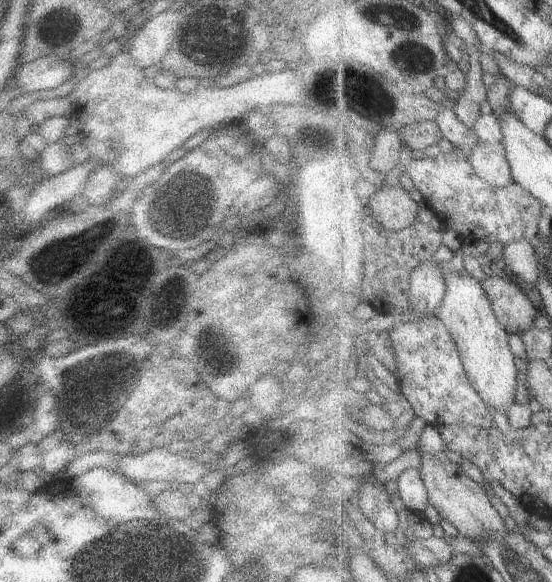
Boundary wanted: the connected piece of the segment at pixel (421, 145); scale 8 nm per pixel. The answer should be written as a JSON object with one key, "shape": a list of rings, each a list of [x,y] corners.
{"shape":[[[422,120],[408,124],[399,131],[402,143],[412,149],[428,149],[430,145],[442,143],[444,132],[437,120]]]}

